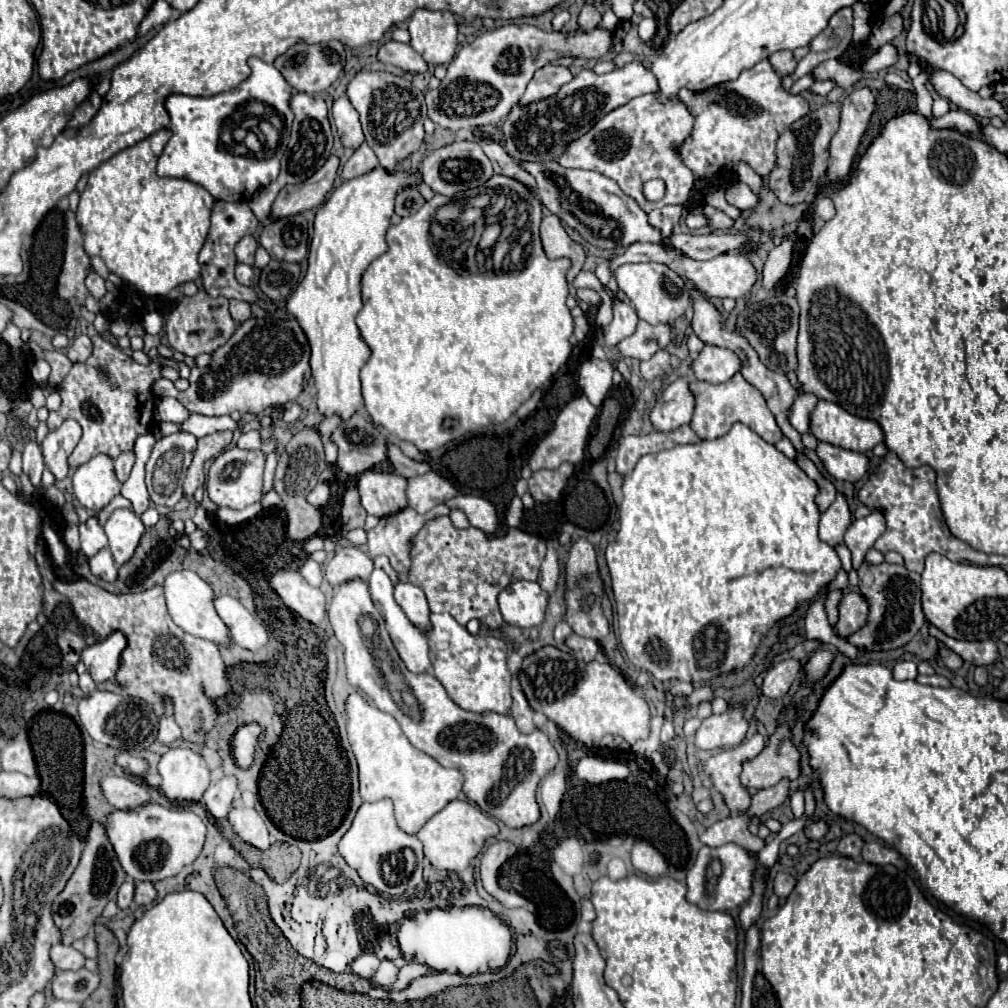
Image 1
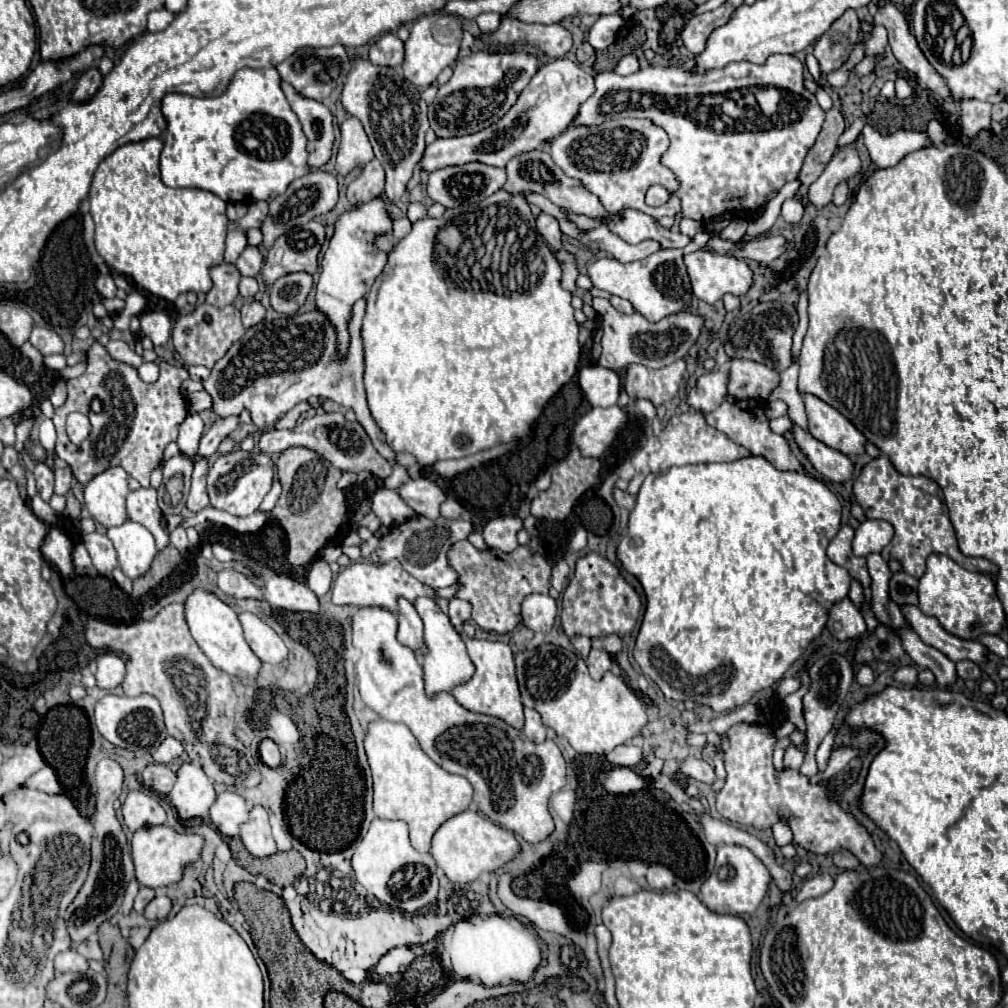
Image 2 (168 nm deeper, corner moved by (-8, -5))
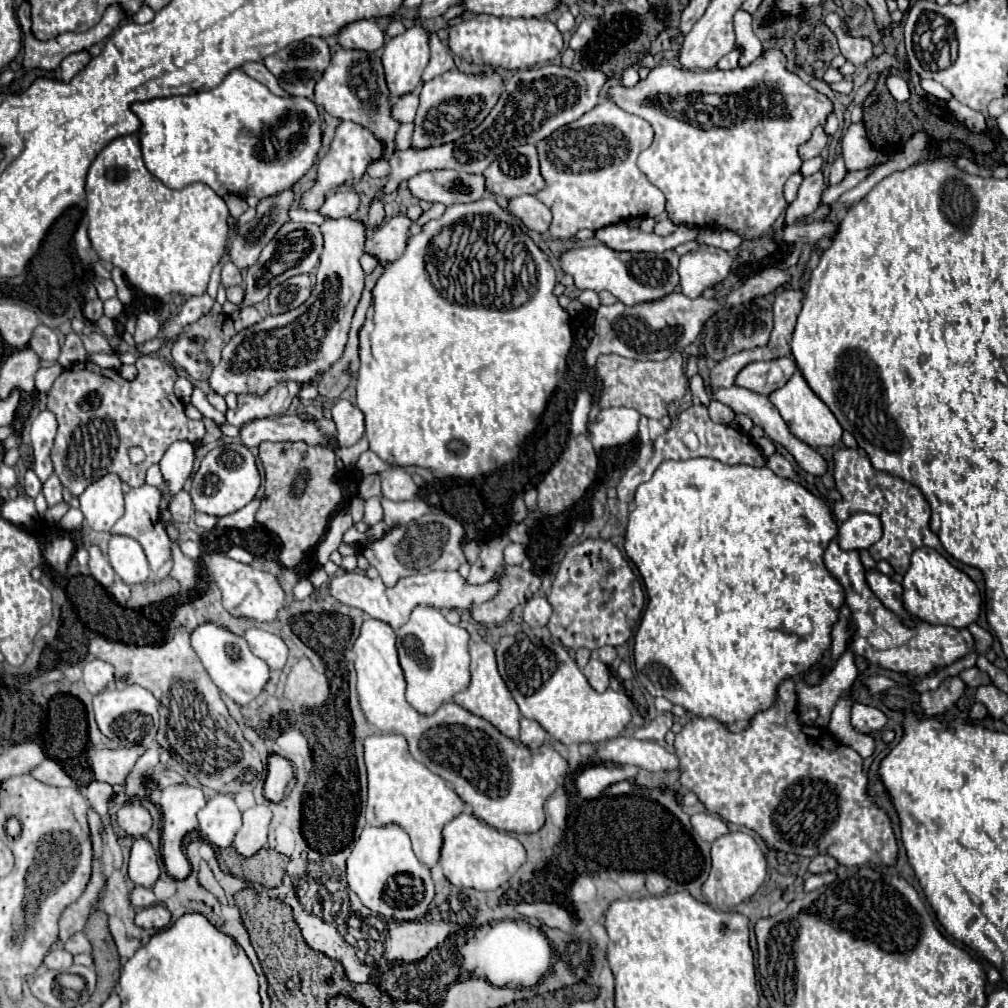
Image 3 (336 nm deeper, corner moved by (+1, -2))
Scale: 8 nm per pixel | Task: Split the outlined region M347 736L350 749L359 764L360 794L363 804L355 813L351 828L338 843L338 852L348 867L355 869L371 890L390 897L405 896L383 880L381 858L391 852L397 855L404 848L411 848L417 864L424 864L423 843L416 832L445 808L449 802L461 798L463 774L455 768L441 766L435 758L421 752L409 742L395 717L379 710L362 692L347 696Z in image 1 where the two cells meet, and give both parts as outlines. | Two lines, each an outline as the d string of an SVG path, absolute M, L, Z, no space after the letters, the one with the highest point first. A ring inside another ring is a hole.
M359 690L349 694L346 700L346 730L350 749L359 764L360 797L364 802L391 799L399 828L416 835L439 810L461 798L463 774L455 768L441 766L435 758L415 748L395 717L379 710Z
M383 798L377 802L364 802L359 806L358 812L355 813L355 819L351 824L351 828L346 830L345 835L338 843L338 852L345 859L348 867L355 869L357 874L363 879L362 881L371 890L390 897L401 898L405 896L403 890L395 890L395 886L389 886L383 880L383 872L381 872L381 858L391 852L397 855L404 848L411 848L417 857L417 864L424 864L424 848L423 843L419 841L416 835L407 834L399 828L394 816L394 804L391 799Z

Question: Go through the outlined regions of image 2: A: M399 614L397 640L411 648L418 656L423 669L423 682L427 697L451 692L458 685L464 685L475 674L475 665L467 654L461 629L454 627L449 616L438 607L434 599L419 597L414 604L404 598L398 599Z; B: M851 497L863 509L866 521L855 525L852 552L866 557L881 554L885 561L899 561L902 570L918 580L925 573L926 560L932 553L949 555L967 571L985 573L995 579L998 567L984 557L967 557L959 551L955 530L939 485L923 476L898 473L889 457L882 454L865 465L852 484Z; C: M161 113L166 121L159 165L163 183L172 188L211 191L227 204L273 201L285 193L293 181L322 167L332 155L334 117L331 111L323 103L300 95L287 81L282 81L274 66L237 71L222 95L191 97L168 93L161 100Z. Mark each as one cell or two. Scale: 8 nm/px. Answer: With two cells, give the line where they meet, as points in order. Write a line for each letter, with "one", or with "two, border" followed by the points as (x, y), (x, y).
A: two, border (414, 604), (414, 608), (423, 626), (422, 644), (425, 651), (419, 658)
B: two, border (866, 519), (883, 519), (893, 528), (893, 535), (880, 551), (881, 553)
C: two, border (281, 80), (280, 89), (306, 137), (307, 164), (312, 169)

